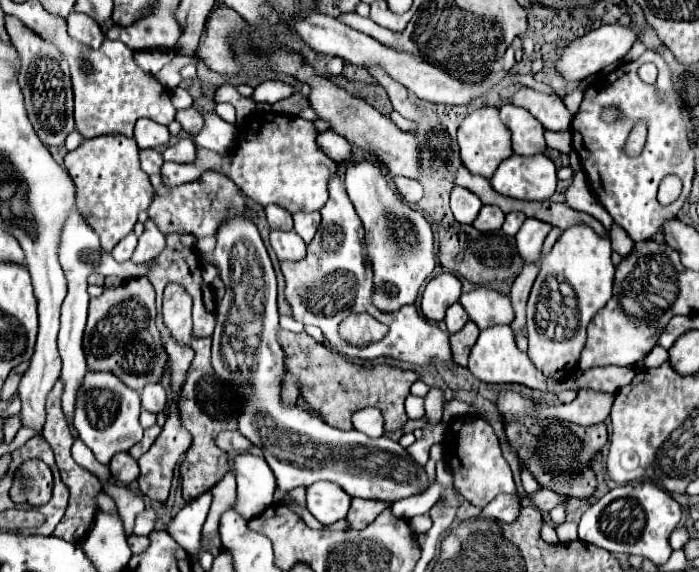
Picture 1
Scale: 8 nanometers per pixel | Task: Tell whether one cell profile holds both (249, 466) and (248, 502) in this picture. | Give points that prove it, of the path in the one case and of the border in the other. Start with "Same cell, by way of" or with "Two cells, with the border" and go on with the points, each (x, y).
Same cell, by way of (255, 484)

